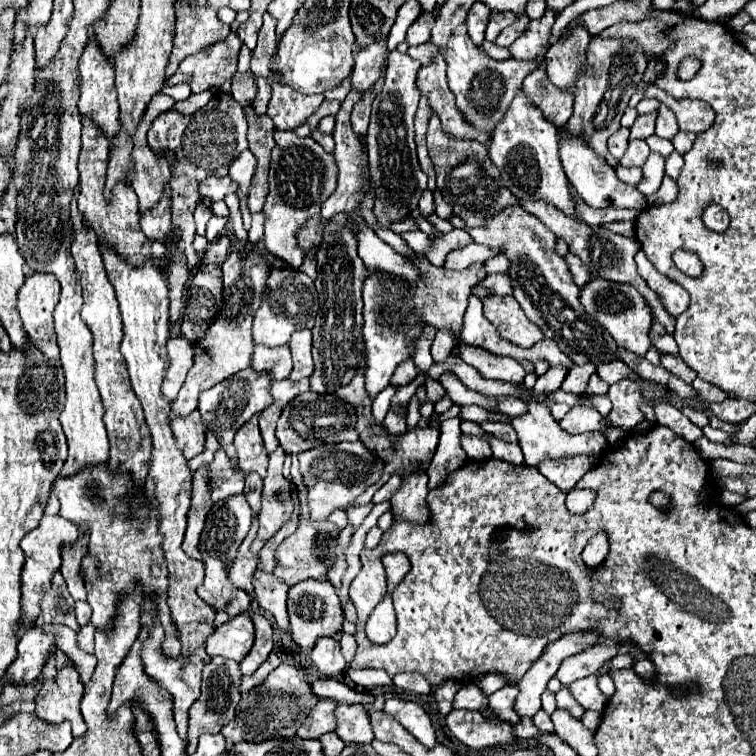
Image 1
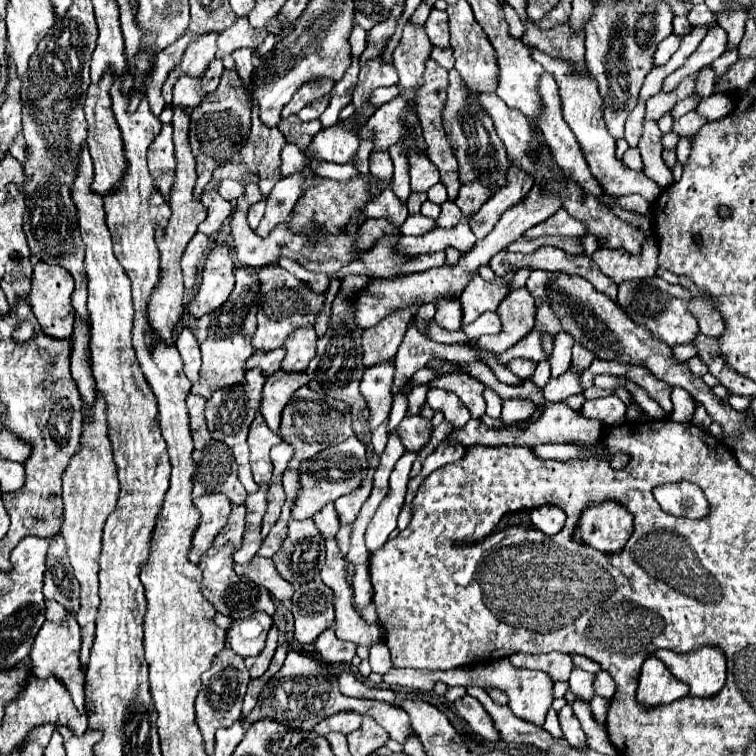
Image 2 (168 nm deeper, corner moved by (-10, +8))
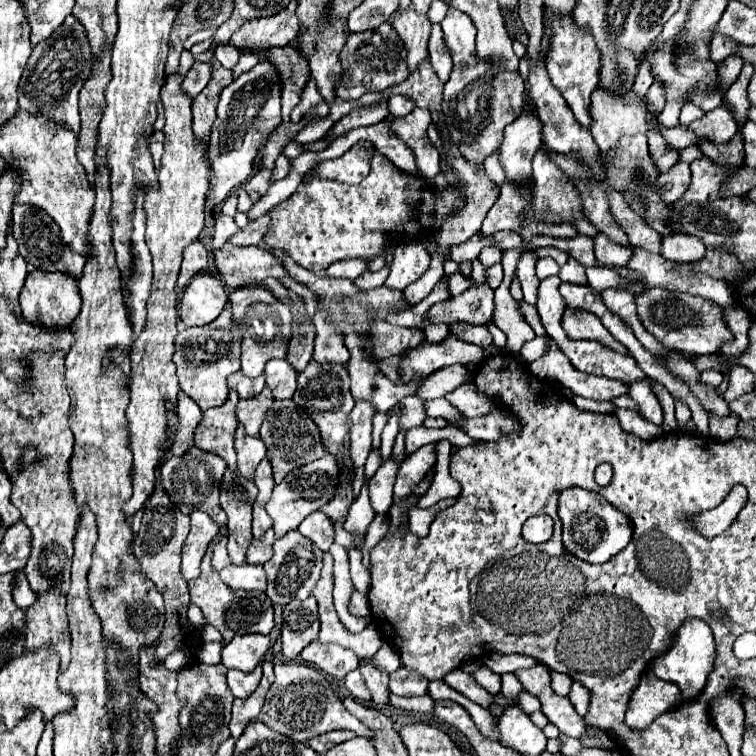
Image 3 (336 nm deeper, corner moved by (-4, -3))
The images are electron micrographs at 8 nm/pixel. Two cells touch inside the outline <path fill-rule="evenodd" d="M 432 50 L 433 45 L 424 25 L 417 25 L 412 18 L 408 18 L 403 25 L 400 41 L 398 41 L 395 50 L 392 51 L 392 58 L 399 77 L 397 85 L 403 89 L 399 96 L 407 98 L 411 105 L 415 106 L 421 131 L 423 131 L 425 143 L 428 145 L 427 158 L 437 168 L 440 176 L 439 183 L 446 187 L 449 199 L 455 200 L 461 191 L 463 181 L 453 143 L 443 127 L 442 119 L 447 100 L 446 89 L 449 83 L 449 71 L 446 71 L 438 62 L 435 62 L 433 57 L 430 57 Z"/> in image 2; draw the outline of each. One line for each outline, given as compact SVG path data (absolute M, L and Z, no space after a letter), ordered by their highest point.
M408 18L400 41L392 51L392 58L399 77L397 85L403 89L399 96L407 98L412 106L415 106L415 89L423 82L426 59L432 50L433 45L424 25L417 25L412 18Z
M433 57L426 59L425 70L423 72L423 82L415 89L415 108L418 113L421 131L423 131L425 143L427 146L427 158L431 164L437 168L440 181L446 187L447 195L450 200L455 200L458 197L459 191L463 186L461 179L461 171L459 169L458 160L455 155L453 143L451 143L448 133L443 127L442 114L447 100L447 84L449 83L449 71L446 71L438 62L435 62Z

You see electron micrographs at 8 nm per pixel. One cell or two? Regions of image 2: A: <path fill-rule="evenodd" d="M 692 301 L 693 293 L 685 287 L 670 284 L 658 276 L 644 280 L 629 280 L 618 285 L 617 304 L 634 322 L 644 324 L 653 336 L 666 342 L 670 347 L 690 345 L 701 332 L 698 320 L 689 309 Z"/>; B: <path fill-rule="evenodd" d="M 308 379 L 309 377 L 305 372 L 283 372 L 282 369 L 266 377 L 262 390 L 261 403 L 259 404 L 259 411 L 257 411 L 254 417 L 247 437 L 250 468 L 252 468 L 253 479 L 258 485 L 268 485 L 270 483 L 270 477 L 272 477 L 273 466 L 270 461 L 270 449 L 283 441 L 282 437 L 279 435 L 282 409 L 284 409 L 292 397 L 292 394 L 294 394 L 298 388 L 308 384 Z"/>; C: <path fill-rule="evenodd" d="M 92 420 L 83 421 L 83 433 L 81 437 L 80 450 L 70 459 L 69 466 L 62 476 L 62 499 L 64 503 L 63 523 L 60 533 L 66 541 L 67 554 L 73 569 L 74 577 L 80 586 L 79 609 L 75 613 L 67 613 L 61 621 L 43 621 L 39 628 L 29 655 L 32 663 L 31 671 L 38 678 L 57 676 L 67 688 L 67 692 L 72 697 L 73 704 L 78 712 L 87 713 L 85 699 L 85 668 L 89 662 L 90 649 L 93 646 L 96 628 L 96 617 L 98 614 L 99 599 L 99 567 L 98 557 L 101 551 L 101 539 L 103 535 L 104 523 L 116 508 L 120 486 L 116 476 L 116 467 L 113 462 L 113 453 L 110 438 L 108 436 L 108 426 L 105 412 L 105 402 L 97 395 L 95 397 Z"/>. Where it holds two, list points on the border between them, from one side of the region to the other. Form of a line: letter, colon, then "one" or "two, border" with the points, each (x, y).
A: one
B: two, border (259, 411), (265, 423), (278, 433)
C: two, border (75, 613), (74, 616), (80, 629), (81, 639), (78, 657), (80, 664), (84, 668)

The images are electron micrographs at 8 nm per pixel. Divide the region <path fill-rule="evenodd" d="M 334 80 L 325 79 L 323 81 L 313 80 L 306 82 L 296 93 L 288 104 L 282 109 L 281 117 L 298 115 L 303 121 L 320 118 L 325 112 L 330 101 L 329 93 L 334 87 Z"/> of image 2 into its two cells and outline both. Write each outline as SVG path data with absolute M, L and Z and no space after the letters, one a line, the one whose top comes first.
M325 79L323 81L313 80L306 82L301 88L298 88L296 93L292 95L292 98L288 104L285 104L282 109L281 117L287 117L290 115L297 115L304 106L314 100L322 98L326 94L329 94L334 87L334 80Z
M326 94L325 96L322 96L322 98L308 103L307 106L304 106L304 108L298 112L298 118L303 121L310 121L315 120L316 118L320 118L322 113L325 112L329 101L330 96L329 94Z

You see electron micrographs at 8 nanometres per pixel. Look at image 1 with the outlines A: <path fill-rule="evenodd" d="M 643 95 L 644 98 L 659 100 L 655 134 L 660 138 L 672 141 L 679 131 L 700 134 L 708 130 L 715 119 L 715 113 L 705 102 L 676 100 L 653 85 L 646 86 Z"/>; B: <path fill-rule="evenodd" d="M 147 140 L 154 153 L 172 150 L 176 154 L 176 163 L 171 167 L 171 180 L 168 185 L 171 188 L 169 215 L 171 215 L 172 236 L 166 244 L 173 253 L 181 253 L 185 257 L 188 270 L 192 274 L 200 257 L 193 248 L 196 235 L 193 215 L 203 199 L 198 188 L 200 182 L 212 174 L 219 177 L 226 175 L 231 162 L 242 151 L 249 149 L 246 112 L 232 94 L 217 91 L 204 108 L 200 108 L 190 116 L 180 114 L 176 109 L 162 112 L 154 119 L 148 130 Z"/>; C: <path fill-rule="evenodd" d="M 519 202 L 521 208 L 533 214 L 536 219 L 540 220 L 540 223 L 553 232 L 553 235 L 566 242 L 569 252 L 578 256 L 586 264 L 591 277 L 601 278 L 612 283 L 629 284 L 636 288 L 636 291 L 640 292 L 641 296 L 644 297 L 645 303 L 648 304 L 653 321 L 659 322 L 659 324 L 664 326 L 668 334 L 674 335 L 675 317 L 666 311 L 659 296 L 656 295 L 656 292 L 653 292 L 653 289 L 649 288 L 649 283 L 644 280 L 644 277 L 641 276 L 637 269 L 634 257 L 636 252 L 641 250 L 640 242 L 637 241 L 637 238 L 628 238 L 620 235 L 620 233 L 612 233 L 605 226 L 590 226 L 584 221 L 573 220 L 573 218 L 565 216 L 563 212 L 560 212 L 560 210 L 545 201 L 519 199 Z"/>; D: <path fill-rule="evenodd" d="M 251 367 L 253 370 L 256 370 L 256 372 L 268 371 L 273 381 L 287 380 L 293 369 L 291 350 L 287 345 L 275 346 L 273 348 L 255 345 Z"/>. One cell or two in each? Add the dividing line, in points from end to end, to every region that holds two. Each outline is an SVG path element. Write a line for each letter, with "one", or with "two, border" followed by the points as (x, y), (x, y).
A: two, border (659, 103), (665, 103), (673, 112), (680, 130)
B: one
C: one
D: one

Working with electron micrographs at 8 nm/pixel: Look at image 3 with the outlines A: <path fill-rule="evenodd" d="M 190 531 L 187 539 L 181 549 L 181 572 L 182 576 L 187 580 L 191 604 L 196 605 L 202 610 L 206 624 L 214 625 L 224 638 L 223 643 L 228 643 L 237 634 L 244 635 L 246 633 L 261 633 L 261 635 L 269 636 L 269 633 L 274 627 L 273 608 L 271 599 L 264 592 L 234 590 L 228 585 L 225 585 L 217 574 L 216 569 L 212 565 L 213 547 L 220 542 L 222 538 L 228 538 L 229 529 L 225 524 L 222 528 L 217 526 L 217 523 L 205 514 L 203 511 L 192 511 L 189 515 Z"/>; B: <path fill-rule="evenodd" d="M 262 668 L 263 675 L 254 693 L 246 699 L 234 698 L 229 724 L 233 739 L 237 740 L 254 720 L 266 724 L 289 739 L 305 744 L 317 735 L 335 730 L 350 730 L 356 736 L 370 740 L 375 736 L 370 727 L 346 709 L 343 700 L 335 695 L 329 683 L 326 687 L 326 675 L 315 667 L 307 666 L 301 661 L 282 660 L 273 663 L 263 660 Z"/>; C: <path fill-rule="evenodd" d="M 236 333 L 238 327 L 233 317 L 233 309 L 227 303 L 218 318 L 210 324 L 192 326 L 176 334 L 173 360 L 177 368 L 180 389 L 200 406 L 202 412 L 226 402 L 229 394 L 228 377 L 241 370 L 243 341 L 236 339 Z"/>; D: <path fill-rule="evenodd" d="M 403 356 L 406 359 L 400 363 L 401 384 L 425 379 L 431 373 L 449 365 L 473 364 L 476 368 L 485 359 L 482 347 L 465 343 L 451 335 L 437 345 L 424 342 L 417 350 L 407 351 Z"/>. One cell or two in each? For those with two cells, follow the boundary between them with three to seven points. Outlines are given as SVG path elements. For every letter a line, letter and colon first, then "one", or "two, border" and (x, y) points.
A: two, border (220, 528), (208, 543), (200, 562), (199, 573), (187, 580)
B: two, border (274, 663), (272, 665), (274, 680), (267, 688), (264, 695), (264, 703), (255, 719)
C: one
D: one

